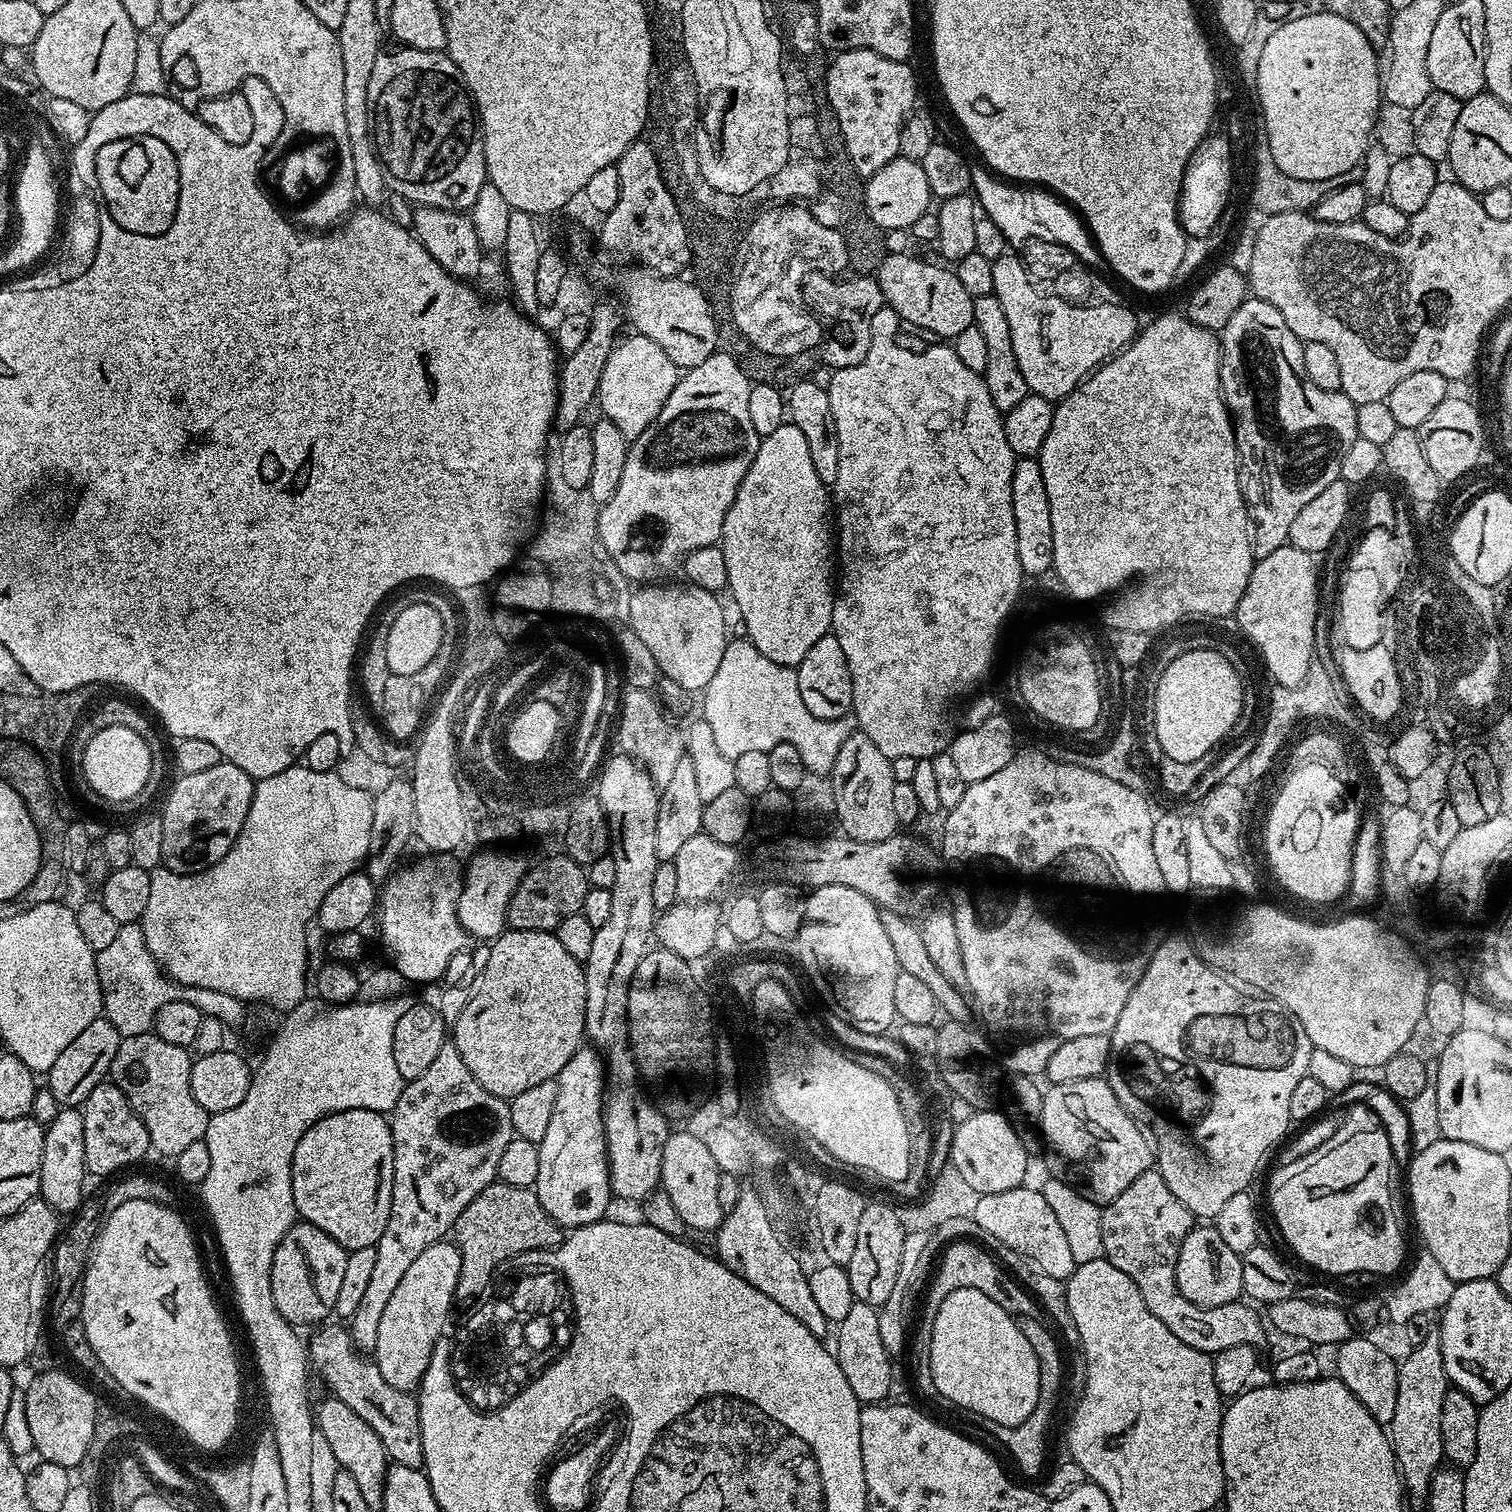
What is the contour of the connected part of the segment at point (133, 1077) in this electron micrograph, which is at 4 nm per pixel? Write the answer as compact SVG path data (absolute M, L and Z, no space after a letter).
M143 1032L137 1036L125 1036L118 1046L110 1071L111 1083L117 1084L126 1094L130 1106L135 1112L140 1113L142 1122L148 1131L148 1142L153 1149L156 1148L162 1155L174 1158L187 1150L193 1142L204 1139L208 1117L210 1113L202 1106L198 1106L198 1098L190 1090L190 1074L194 1056L188 1048L174 1046L174 1042L166 1042L152 1032Z

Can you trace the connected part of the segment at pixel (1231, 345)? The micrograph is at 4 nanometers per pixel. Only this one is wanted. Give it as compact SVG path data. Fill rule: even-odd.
M1255 298L1245 300L1242 306L1238 306L1238 310L1234 310L1234 318L1230 318L1230 322L1226 322L1218 339L1221 355L1220 390L1224 393L1225 404L1230 406L1237 429L1285 428L1288 434L1321 434L1320 432L1325 432L1332 439L1332 445L1328 448L1328 457L1325 460L1323 457L1322 460L1322 468L1325 468L1325 472L1320 470L1309 475L1305 479L1308 481L1298 485L1297 488L1291 488L1284 481L1287 479L1283 475L1273 475L1271 477L1272 488L1276 491L1276 496L1262 497L1257 502L1256 508L1254 504L1254 531L1251 533L1252 555L1259 558L1266 554L1274 554L1274 550L1287 544L1290 526L1297 514L1301 512L1302 506L1306 506L1306 502L1311 502L1317 494L1322 494L1322 490L1326 490L1326 486L1330 486L1330 482L1340 479L1342 458L1346 454L1346 450L1350 450L1350 446L1354 446L1354 442L1360 435L1356 421L1357 404L1342 390L1338 392L1322 390L1319 386L1314 386L1314 382L1310 382L1310 374L1306 374L1306 362L1302 359L1304 344L1296 337L1294 330L1290 330L1290 326L1286 326L1286 318L1282 318L1282 314L1278 314L1278 310L1274 310L1274 306L1270 306L1270 302L1262 302Z

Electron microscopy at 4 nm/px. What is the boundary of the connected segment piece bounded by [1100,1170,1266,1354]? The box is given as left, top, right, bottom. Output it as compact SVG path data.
M1158 1170L1143 1172L1118 1198L1107 1201L1101 1207L1102 1246L1104 1259L1109 1260L1142 1294L1142 1302L1150 1309L1154 1318L1159 1318L1170 1334L1194 1350L1215 1354L1230 1350L1230 1346L1250 1344L1260 1346L1264 1340L1265 1321L1248 1302L1218 1305L1204 1308L1188 1301L1176 1285L1175 1268L1183 1240L1193 1230L1194 1217L1174 1193L1166 1186L1166 1178Z

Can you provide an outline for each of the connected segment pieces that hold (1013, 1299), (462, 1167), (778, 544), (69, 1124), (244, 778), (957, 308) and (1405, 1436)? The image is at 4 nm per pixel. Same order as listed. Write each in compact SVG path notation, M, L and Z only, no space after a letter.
M960 1238L945 1248L948 1249L940 1260L940 1269L937 1270L936 1277L928 1288L928 1297L924 1300L925 1321L931 1322L938 1314L938 1306L942 1306L942 1298L946 1298L946 1294L959 1288L981 1288L987 1296L994 1298L994 1302L998 1302L998 1306L1013 1314L1024 1314L1031 1309L1028 1307L1034 1304L1033 1297L1019 1283L1016 1285L1011 1280L1013 1277L991 1251L987 1252L989 1250L987 1247L974 1244L967 1238Z
M446 1042L442 1050L438 1050L438 1058L422 1074L422 1078L407 1081L390 1113L392 1125L392 1145L394 1146L394 1182L392 1183L392 1205L390 1218L386 1222L386 1230L382 1230L382 1238L374 1245L374 1266L370 1283L362 1297L358 1310L350 1317L352 1346L361 1354L372 1354L378 1342L378 1325L382 1322L382 1313L394 1295L398 1282L402 1282L406 1270L414 1263L414 1258L426 1250L426 1246L437 1244L455 1229L458 1214L478 1198L478 1194L487 1184L497 1179L498 1162L502 1162L502 1154L506 1146L514 1139L510 1122L510 1106L507 1100L490 1094L466 1070L466 1062L458 1054L455 1044Z
M786 422L782 426L778 426L778 430L774 430L774 434L763 437L756 445L756 457L746 478L742 478L742 482L738 486L738 494L726 514L718 544L724 549L726 558L727 591L732 592L732 600L736 603L736 612L746 622L747 639L751 640L754 646L772 662L795 669L802 662L802 658L806 658L810 646L814 646L814 642L818 642L818 638L829 635L834 599L834 516L830 511L830 488L829 485L822 482L822 478L818 478L818 473L814 471L814 461L810 459L806 438L802 435L802 430L798 430L798 426Z
M61 1107L59 1114L44 1129L42 1146L42 1174L39 1199L45 1200L57 1214L72 1212L84 1200L84 1113L79 1107Z
M227 762L210 766L210 770L201 770L199 774L180 776L177 781L169 790L164 809L159 813L162 818L162 864L179 876L191 876L193 872L205 872L217 864L234 846L250 810L254 781L246 774L246 770L238 770L238 766Z
M896 252L885 255L884 260L878 265L875 273L876 281L880 283L880 289L884 295L884 302L887 307L896 311L897 317L905 324L913 324L916 328L925 328L928 332L933 332L936 338L954 338L962 334L962 330L973 327L974 306L973 297L958 282L955 271L951 267L939 268L936 264L931 264L928 260L919 260L916 256L907 256L904 252Z
M1433 1334L1426 1342L1413 1347L1408 1358L1398 1364L1398 1406L1394 1406L1394 1418L1390 1425L1392 1449L1396 1452L1396 1463L1400 1470L1403 1487L1407 1495L1420 1502L1427 1501L1428 1490L1434 1474L1442 1467L1444 1447L1442 1446L1442 1398L1446 1398L1449 1390L1446 1366L1442 1362L1439 1335Z

